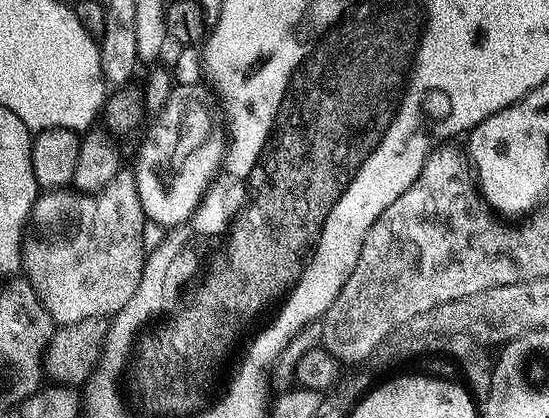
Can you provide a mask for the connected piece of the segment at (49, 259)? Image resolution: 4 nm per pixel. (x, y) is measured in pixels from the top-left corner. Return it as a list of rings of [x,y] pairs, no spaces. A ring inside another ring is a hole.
[[[132,168],[120,169],[114,176],[114,180],[110,180],[110,184],[105,190],[101,190],[99,194],[81,194],[65,188],[62,190],[49,190],[41,193],[37,197],[30,219],[30,233],[27,235],[24,244],[24,260],[22,266],[26,271],[27,281],[31,282],[33,288],[36,290],[36,295],[38,295],[44,307],[50,312],[53,323],[59,324],[60,326],[69,326],[78,320],[86,320],[87,318],[111,319],[119,310],[126,308],[126,304],[130,304],[130,296],[134,296],[134,292],[142,280],[142,272],[144,271],[144,263],[146,261],[146,247],[144,245],[145,221],[142,200],[138,196],[136,172]]]

